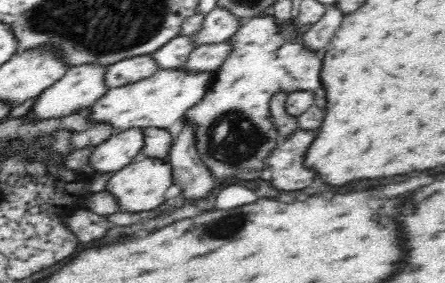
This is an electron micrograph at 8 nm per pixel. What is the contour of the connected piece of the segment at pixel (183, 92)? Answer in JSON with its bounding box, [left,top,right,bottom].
[93,65,219,131]

